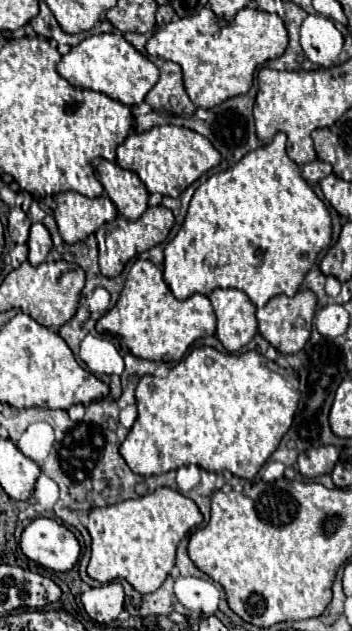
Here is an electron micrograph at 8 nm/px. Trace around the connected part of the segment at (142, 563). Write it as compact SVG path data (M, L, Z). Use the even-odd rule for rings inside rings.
M157 488L147 496L123 500L113 506L93 508L87 518L87 530L93 538L87 572L103 584L125 578L137 592L155 592L175 566L179 542L203 522L197 504L171 488Z

